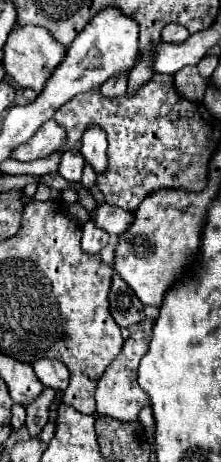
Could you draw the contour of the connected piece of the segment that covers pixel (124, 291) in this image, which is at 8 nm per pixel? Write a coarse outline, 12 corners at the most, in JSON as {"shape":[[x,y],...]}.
{"shape":[[113,274],[111,316],[121,328],[145,318],[141,300]]}

